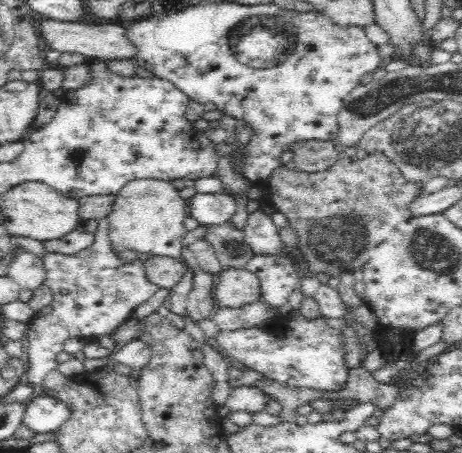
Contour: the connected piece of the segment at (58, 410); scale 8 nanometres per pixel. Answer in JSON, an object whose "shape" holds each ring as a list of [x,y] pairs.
{"shape":[[[37,392],[27,401],[24,424],[35,434],[55,433],[69,420],[70,407],[57,397]]]}

